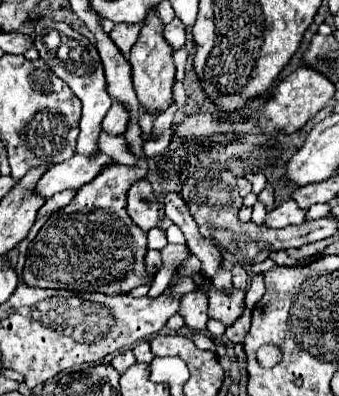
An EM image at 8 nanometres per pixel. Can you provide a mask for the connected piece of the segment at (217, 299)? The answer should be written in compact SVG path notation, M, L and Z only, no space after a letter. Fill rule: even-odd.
M195 274L193 276L195 288L197 290L205 290L207 298L209 298L209 318L223 322L225 326L231 326L239 314L245 308L245 290L233 288L231 292L219 292L211 280L207 280L203 274Z

